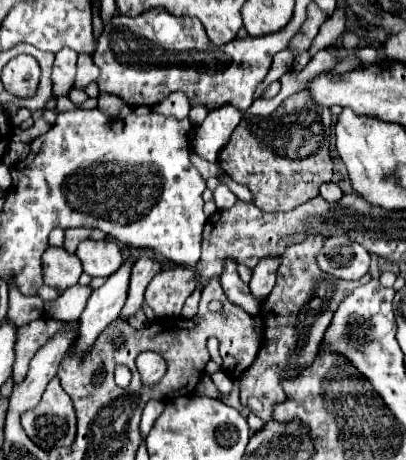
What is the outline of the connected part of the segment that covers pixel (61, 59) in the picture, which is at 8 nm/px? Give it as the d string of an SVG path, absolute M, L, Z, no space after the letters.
M64 46L56 54L56 62L54 62L54 70L52 70L52 82L54 82L56 96L66 96L72 90L74 76L76 76L76 58L78 58L78 54L68 46Z

